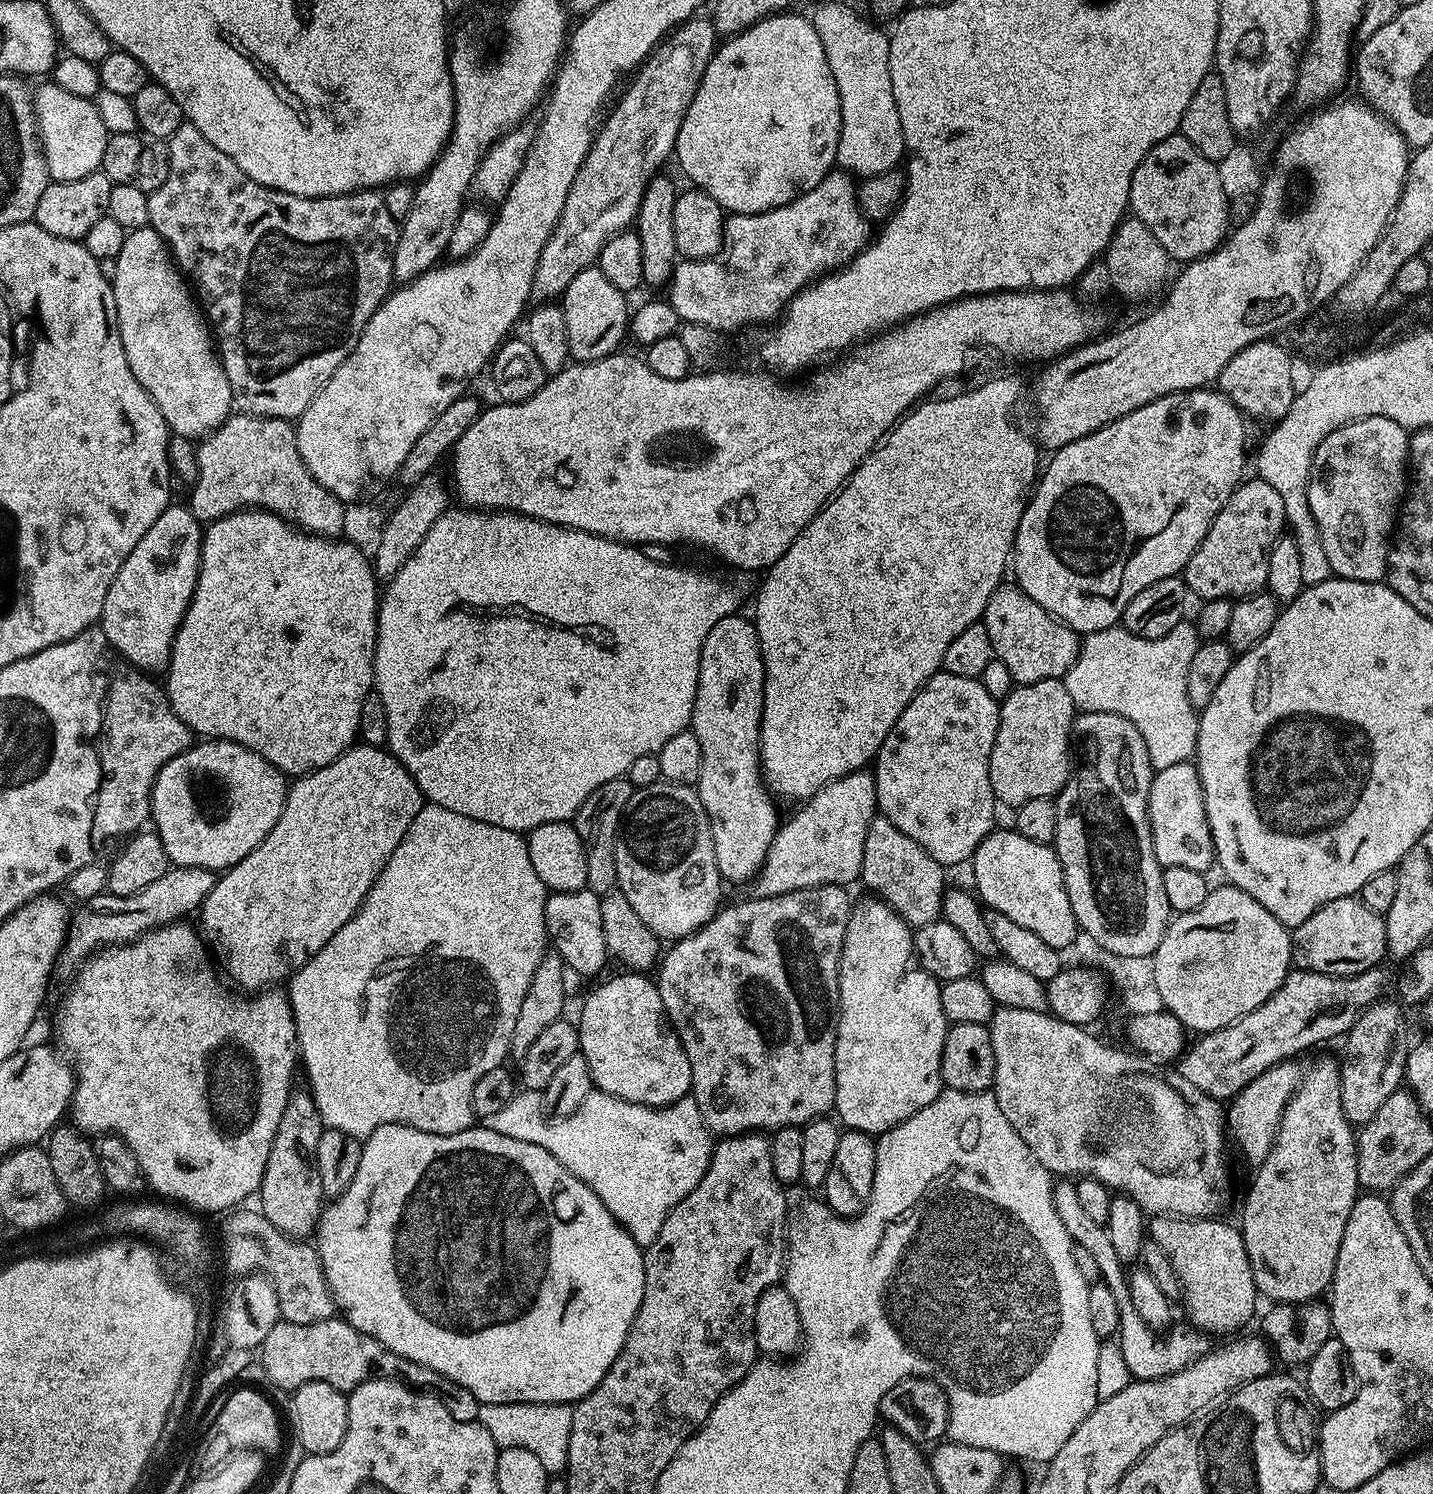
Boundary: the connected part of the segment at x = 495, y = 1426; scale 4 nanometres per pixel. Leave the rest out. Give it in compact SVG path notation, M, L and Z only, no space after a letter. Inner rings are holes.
M481 1404L478 1421L486 1430L490 1430L490 1438L494 1438L497 1449L521 1448L530 1450L546 1466L549 1474L560 1474L568 1467L568 1443L570 1442L570 1426L572 1425L572 1408L567 1404Z

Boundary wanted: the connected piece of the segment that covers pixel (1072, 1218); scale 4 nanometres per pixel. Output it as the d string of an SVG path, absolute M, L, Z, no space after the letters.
M1070 1180L1059 1181L1053 1187L1052 1197L1055 1210L1057 1210L1062 1224L1066 1227L1067 1233L1073 1238L1073 1243L1094 1256L1101 1281L1110 1290L1118 1304L1118 1314L1120 1315L1118 1339L1122 1346L1122 1358L1126 1358L1126 1366L1132 1377L1138 1380L1161 1380L1163 1376L1173 1376L1175 1372L1190 1366L1200 1356L1206 1355L1210 1350L1207 1335L1197 1334L1188 1326L1183 1326L1184 1328L1173 1327L1167 1333L1169 1336L1165 1340L1159 1340L1156 1337L1159 1335L1140 1317L1138 1310L1134 1310L1134 1302L1131 1301L1127 1282L1128 1276L1126 1270L1123 1270L1125 1267L1118 1258L1117 1251L1111 1245L1108 1229L1087 1217L1082 1206L1079 1205L1075 1183Z

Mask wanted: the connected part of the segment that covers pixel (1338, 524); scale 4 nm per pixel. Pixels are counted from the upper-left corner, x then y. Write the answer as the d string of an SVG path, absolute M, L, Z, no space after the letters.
M1371 416L1365 420L1356 420L1353 424L1344 424L1338 430L1334 430L1318 446L1318 450L1312 459L1312 473L1308 476L1308 502L1310 510L1316 519L1318 530L1322 534L1322 546L1326 546L1326 558L1330 558L1330 566L1333 573L1342 580L1370 580L1380 582L1385 579L1388 571L1388 549L1394 536L1394 525L1398 520L1398 509L1406 496L1406 481L1410 476L1408 462L1409 429L1398 426L1398 422L1390 422L1390 418Z

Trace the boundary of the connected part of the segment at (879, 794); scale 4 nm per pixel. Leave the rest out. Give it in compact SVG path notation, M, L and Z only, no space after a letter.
M939 671L931 676L902 710L874 761L876 806L902 834L910 834L922 850L945 866L971 861L976 848L994 830L998 801L990 786L990 754L998 734L1000 704L986 694L979 679Z

